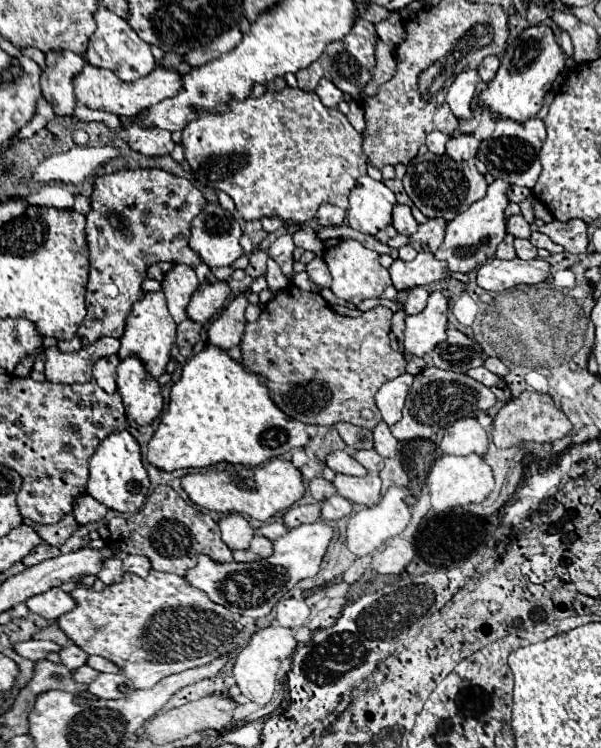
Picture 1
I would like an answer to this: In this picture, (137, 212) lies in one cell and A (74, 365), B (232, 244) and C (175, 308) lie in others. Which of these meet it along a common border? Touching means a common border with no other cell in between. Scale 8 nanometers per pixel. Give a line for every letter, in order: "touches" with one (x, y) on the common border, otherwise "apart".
A: touches (87, 344)
B: touches (189, 234)
C: touches (183, 263)

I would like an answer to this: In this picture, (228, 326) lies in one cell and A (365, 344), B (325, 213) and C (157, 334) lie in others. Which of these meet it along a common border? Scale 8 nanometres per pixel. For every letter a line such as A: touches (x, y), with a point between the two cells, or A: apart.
A: touches (242, 333)
B: apart
C: apart

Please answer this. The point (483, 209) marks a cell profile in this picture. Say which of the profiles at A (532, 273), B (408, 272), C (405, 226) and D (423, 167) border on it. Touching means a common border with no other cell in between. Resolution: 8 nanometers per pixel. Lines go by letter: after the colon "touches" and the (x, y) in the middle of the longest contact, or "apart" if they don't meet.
A: touches (486, 261)
B: touches (444, 262)
C: apart
D: touches (470, 205)

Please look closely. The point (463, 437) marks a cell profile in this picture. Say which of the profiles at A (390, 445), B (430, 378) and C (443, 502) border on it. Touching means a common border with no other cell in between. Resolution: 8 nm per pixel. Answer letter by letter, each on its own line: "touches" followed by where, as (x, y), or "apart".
A: apart
B: touches (457, 420)
C: touches (463, 455)

